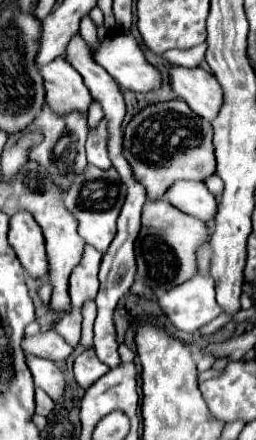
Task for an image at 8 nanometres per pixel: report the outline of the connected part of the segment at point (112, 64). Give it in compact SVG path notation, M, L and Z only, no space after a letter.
M130 32L108 34L98 40L92 58L126 90L150 92L160 86L160 72L146 62L140 44Z

